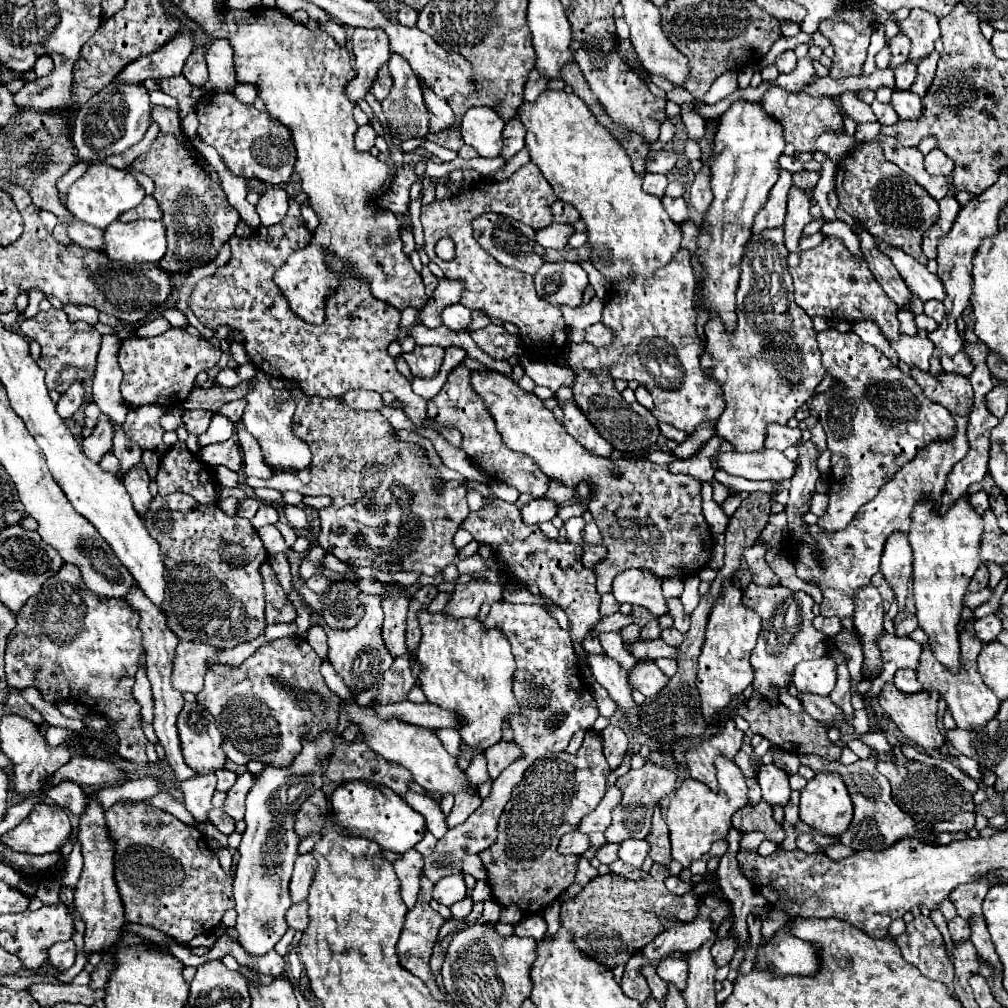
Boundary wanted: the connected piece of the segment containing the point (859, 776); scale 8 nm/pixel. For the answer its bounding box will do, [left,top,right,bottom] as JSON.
[800,754,924,852]

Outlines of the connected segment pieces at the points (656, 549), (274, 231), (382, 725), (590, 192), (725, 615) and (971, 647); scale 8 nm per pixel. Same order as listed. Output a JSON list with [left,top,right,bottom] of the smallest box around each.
[[472,372,714,594],[190,200,426,426],[342,704,476,796],[518,92,682,284],[696,582,760,724],[918,622,1000,730]]

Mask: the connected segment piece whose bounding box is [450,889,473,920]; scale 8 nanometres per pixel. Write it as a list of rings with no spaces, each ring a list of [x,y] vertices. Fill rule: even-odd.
[[[467,889],[467,895],[464,900],[457,902],[450,907],[452,913],[452,920],[459,920],[465,918],[471,913],[473,908],[473,903],[471,902],[472,890],[473,889]]]

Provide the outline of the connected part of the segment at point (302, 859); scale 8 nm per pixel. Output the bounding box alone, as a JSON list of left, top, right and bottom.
[290,852,316,904]

